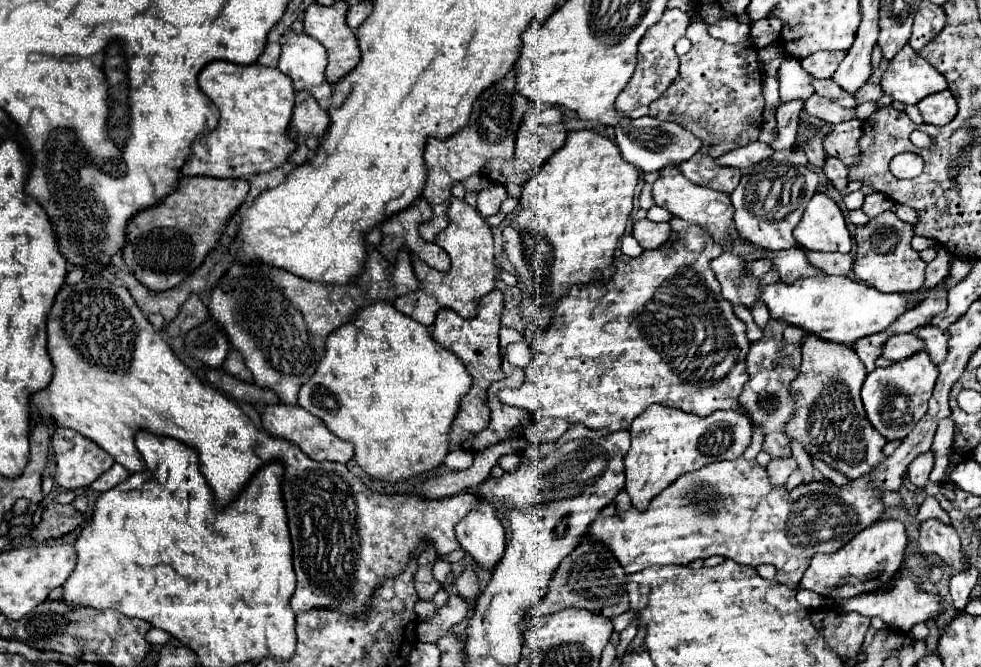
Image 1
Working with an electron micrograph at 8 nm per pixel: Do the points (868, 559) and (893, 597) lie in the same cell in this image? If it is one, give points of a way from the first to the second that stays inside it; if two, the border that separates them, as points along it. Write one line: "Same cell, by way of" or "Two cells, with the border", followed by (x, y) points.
Two cells, with the border (835, 603), (839, 599), (848, 599), (862, 594), (882, 591), (885, 587), (892, 586), (894, 580), (899, 575)

